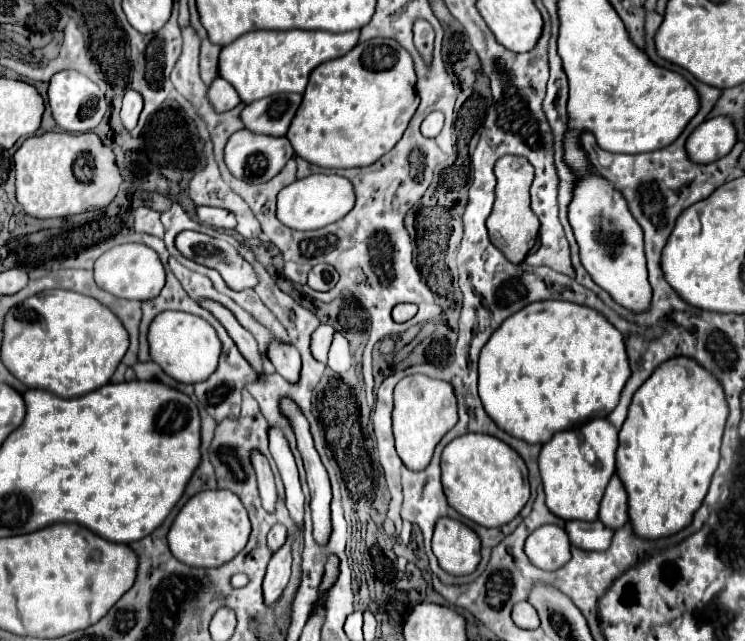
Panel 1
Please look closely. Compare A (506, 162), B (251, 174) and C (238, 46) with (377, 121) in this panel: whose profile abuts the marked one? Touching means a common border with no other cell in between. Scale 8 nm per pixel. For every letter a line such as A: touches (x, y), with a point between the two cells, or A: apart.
A: apart
B: touches (290, 143)
C: touches (325, 62)

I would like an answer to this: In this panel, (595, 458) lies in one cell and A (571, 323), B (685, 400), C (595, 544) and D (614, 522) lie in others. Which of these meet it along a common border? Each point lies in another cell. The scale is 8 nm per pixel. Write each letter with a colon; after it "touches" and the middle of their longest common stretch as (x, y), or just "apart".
A: touches (574, 427)
B: touches (616, 450)
C: touches (581, 520)
D: touches (603, 494)

